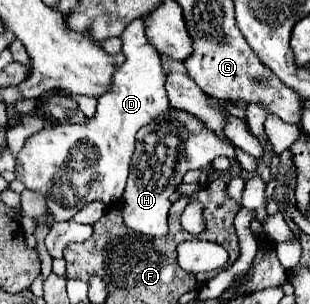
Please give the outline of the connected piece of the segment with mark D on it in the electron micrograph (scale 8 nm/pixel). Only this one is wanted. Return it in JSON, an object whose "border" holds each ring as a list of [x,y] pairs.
{"border":[[[144,20],[130,22],[120,40],[126,62],[114,72],[110,90],[98,98],[96,116],[82,124],[46,126],[38,134],[32,134],[18,152],[16,178],[28,190],[40,192],[48,202],[46,214],[38,218],[40,224],[54,226],[56,222],[70,220],[82,206],[94,200],[102,200],[104,204],[118,202],[126,186],[136,132],[142,126],[158,122],[158,118],[166,118],[172,108],[164,90],[166,74],[160,66],[160,56],[146,42]]]}

